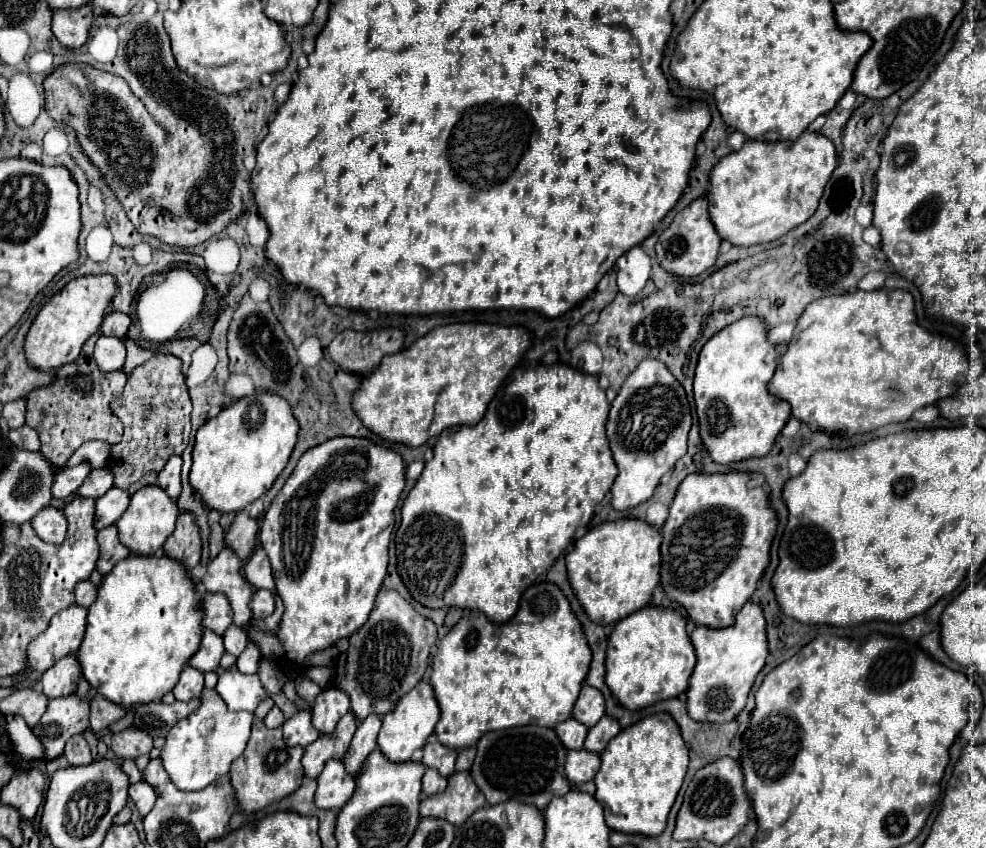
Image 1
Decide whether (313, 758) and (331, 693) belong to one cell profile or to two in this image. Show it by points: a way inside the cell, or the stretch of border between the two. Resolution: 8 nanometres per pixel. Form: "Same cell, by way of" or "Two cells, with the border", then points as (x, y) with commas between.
Two cells, with the border (321, 735), (332, 734), (332, 732), (336, 730), (336, 726), (338, 725), (340, 718), (343, 718), (349, 711), (351, 711)

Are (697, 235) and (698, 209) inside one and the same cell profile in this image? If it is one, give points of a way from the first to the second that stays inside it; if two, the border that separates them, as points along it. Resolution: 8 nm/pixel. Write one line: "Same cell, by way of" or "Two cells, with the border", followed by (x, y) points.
Same cell, by way of (697, 233), (689, 221)

